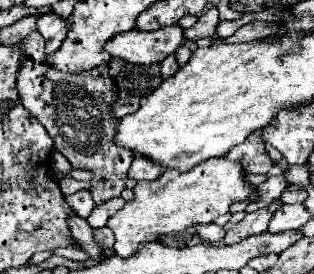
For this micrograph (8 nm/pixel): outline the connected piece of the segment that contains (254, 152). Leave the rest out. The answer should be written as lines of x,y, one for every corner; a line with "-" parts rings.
261,131
251,133
251,137
247,137
247,141
243,141
241,145
235,145
235,149
231,149
227,153
227,157
241,159
247,173
267,173
273,165
271,159
267,157
265,143
261,139

